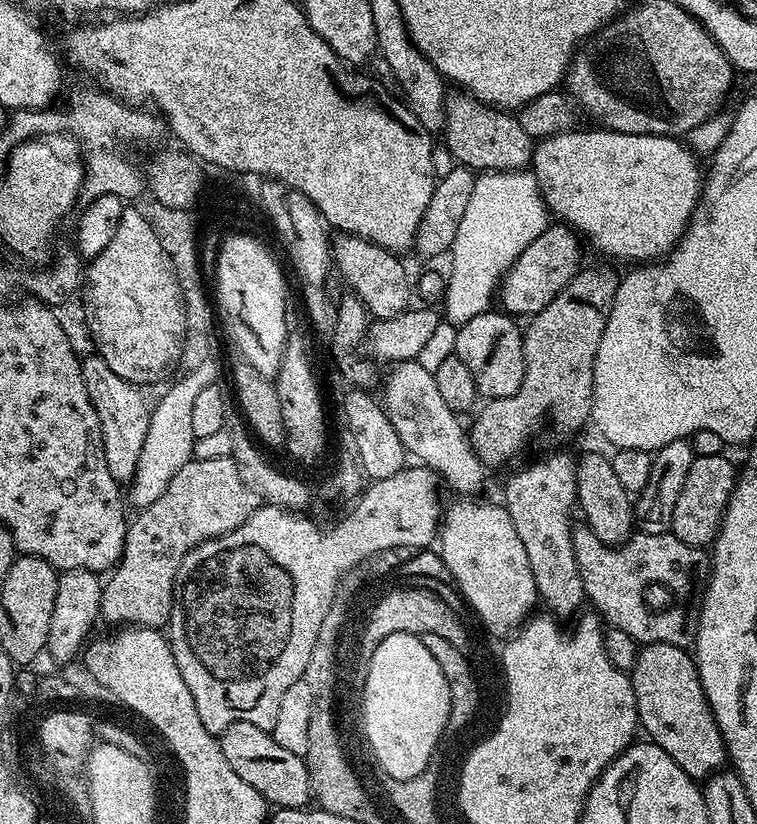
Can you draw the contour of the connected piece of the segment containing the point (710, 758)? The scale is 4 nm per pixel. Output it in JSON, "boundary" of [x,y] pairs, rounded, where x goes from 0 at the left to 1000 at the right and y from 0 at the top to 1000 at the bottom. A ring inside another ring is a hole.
{"boundary":[[[852,782],[832,819],[849,892],[852,888],[860,902],[880,910],[880,915],[921,949],[952,936],[959,927],[956,897],[927,837],[915,792],[884,782]]]}

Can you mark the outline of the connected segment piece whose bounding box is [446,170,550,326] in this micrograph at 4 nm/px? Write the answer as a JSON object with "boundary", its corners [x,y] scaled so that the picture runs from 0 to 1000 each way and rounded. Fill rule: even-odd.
{"boundary":[[[701,208],[634,209],[621,235],[621,246],[610,260],[602,292],[594,302],[597,331],[593,329],[589,335],[589,388],[606,396],[621,391],[621,386],[646,377],[651,373],[661,341],[671,331],[684,308],[690,308],[690,303],[695,303],[695,299],[700,299],[700,294],[705,294],[705,289],[711,289],[711,284],[716,284],[725,271],[727,258],[719,245],[719,235]]]}

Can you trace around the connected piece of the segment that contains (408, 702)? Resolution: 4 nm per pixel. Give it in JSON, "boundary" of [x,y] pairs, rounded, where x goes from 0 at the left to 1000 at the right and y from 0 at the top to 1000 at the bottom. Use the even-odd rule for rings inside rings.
{"boundary":[[[535,767],[515,769],[515,774],[503,775],[498,782],[483,801],[486,817],[478,820],[481,891],[510,939],[523,945],[544,945],[557,939],[573,922],[576,902],[580,900],[581,892],[588,892],[590,869],[594,867],[594,833],[589,833],[589,823],[579,803],[573,803],[573,794],[563,789],[556,773]]]}

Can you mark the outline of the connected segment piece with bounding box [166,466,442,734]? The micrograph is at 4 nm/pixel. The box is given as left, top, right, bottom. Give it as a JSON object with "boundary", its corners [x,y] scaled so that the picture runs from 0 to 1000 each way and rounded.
{"boundary":[[[536,566],[527,573],[526,575],[519,575],[515,580],[505,580],[503,583],[490,584],[485,589],[485,592],[469,604],[468,610],[465,613],[466,617],[461,619],[460,626],[454,626],[450,629],[445,636],[439,636],[433,642],[427,646],[425,642],[421,641],[420,637],[416,636],[415,632],[411,631],[410,627],[402,626],[407,624],[398,624],[391,619],[382,619],[379,617],[369,617],[365,612],[350,610],[347,614],[339,615],[338,620],[332,621],[329,626],[322,630],[320,636],[312,640],[309,643],[304,644],[304,647],[299,647],[293,650],[288,650],[285,653],[279,653],[256,666],[251,667],[248,672],[246,672],[246,677],[240,677],[240,687],[235,687],[235,692],[232,693],[232,710],[230,711],[230,726],[227,727],[227,744],[225,745],[225,750],[222,751],[219,758],[219,771],[222,773],[223,782],[227,783],[227,792],[230,794],[230,799],[232,800],[232,807],[235,808],[235,813],[240,818],[240,823],[246,828],[246,833],[251,833],[251,842],[256,847],[256,857],[262,862],[262,871],[267,871],[267,881],[272,881],[272,886],[281,891],[292,891],[306,879],[314,876],[330,876],[336,881],[341,881],[349,888],[358,888],[359,882],[367,873],[367,862],[369,857],[373,853],[373,847],[376,846],[378,837],[383,836],[383,833],[387,833],[390,829],[398,826],[398,820],[400,816],[406,811],[406,806],[410,803],[410,799],[413,792],[419,790],[420,784],[417,785],[417,775],[423,772],[423,766],[429,766],[431,754],[433,752],[432,742],[436,740],[439,727],[441,727],[444,716],[452,705],[456,703],[454,694],[460,694],[464,691],[469,691],[473,687],[473,677],[470,677],[470,670],[481,670],[486,674],[487,677],[495,676],[498,671],[505,669],[515,669],[519,665],[526,664],[542,664],[546,667],[560,667],[567,664],[565,660],[577,654],[579,647],[581,644],[581,638],[584,635],[584,612],[581,617],[581,597],[576,593],[576,585],[579,586],[579,578],[575,573],[569,570],[569,568],[564,568],[561,566],[550,566],[552,568],[544,568],[544,566]]]}

